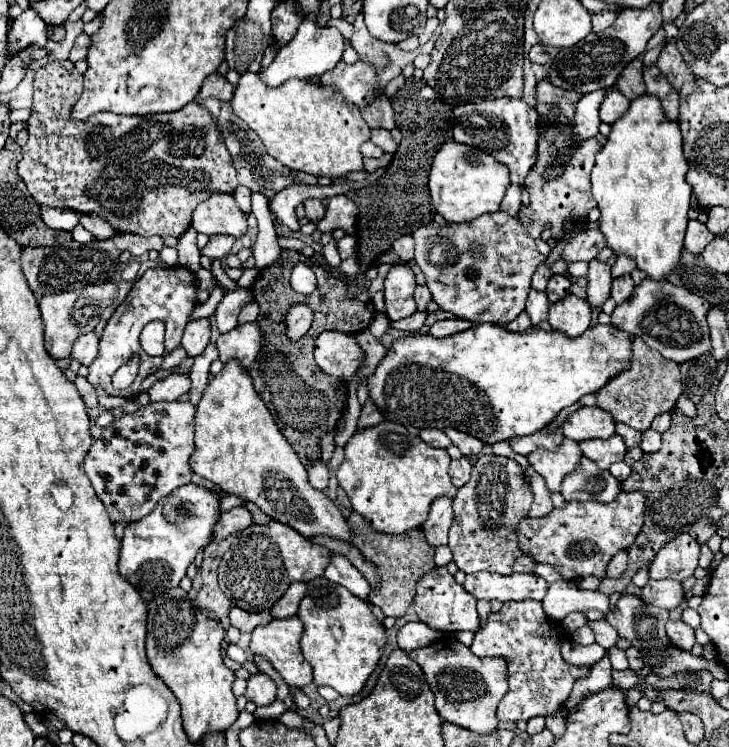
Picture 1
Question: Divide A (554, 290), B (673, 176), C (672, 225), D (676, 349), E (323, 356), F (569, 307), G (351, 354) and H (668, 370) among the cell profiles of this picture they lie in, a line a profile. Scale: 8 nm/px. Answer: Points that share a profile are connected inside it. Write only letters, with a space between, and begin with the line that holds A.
A
B C
D
E G
F
H

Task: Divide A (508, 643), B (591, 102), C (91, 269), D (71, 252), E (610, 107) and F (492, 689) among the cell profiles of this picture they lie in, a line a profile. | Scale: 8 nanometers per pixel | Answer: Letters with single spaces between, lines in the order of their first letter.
A
B
C D
E
F

